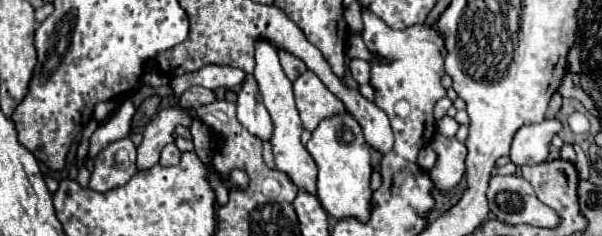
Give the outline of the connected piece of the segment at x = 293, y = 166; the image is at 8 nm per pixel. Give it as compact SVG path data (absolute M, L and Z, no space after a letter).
M260 40L256 44L254 78L258 82L264 106L268 108L268 112L272 116L272 122L274 122L274 134L272 134L270 142L272 142L272 150L274 150L276 168L286 172L298 188L302 188L310 194L316 194L316 162L314 162L314 158L310 158L310 152L306 150L306 146L300 142L300 134L304 132L304 128L302 128L302 120L298 116L298 108L294 104L292 82L282 72L282 66L278 62L278 50L270 42Z

